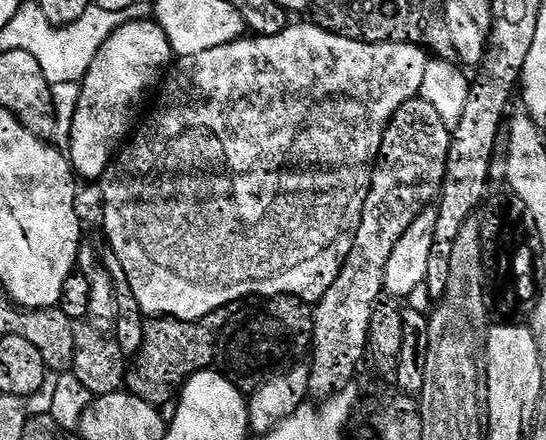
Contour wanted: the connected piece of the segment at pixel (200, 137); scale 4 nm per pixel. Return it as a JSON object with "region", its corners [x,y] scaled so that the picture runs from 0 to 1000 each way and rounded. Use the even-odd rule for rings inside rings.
{"region":[[[540,82],[540,218],[518,218],[518,209],[511,209],[511,182],[518,182],[518,173],[430,173],[430,109],[421,109],[418,100],[397,105],[390,114],[368,114],[368,123],[326,130],[311,148],[295,198],[289,202],[291,239],[278,250],[277,266],[269,275],[264,270],[253,284],[251,298],[223,330],[222,343],[205,361],[196,391],[190,393],[185,407],[185,420],[189,420],[189,527],[196,534],[198,550],[203,552],[200,573],[201,580],[214,586],[216,595],[222,595],[222,607],[229,614],[229,625],[244,655],[245,675],[251,677],[258,705],[271,720],[311,723],[317,727],[366,727],[372,718],[381,718],[385,709],[394,709],[414,691],[451,684],[451,673],[487,677],[493,673],[529,670],[546,673],[557,686],[579,686],[610,648],[615,620],[606,614],[604,618],[570,618],[570,598],[619,541],[621,525],[628,518],[628,498],[634,495],[636,480],[650,461],[652,470],[670,448],[672,432],[679,425],[683,375],[694,359],[698,323],[701,320],[696,293],[690,289],[689,268],[712,268],[718,257],[725,255],[738,239],[740,230],[762,225],[773,211],[775,193],[767,186],[767,173],[760,173],[760,182],[731,182],[731,191],[716,191],[716,200],[709,200],[709,189],[705,186],[700,191],[701,200],[687,200],[687,191],[679,191],[679,200],[658,200],[658,209],[650,209],[650,200],[636,200],[636,209],[643,209],[643,218],[548,218],[548,100],[570,100],[570,91],[548,91],[548,82]],[[650,255],[681,255],[689,268],[672,273],[672,264],[650,264]]]}

